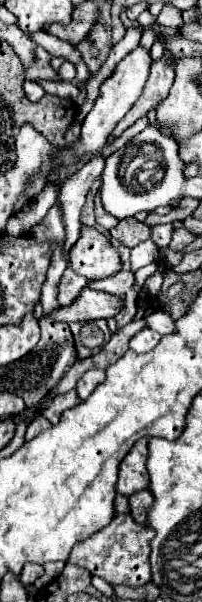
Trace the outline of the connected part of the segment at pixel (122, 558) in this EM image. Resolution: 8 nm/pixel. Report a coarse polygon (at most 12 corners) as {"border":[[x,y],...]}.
{"border":[[116,516],[70,562],[110,584],[150,582],[154,532]]}

